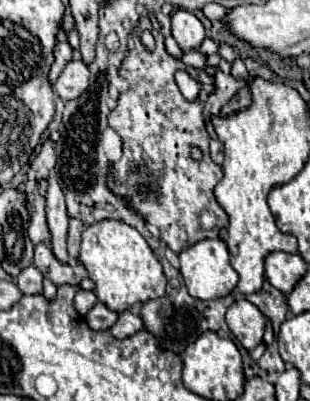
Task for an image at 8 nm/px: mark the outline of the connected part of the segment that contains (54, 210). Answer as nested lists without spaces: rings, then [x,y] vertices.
[[[49,176],[47,182],[49,182],[49,190],[47,190],[45,200],[47,200],[47,224],[49,224],[49,232],[51,232],[51,250],[59,262],[75,266],[78,260],[67,254],[69,214],[65,208],[65,196],[63,196],[61,186],[55,176]]]

